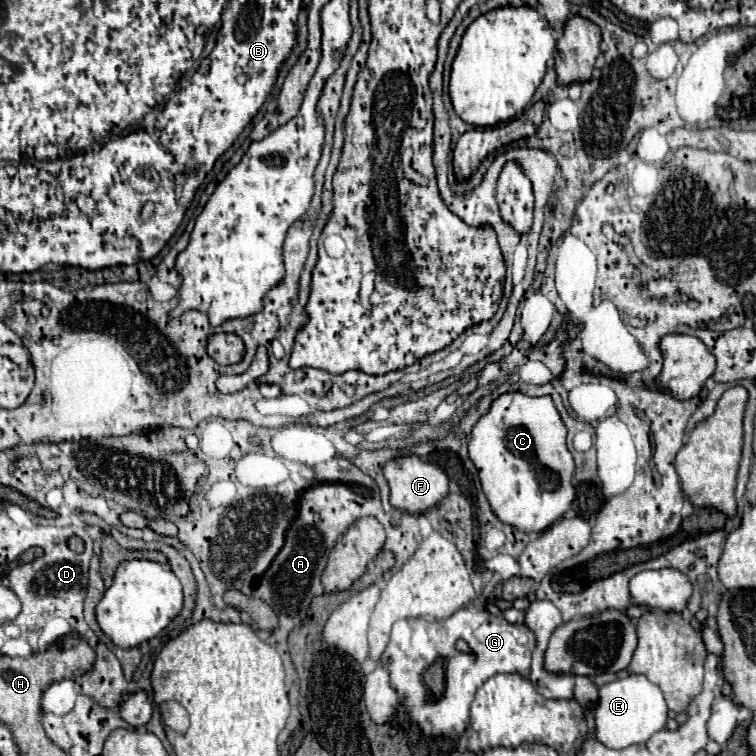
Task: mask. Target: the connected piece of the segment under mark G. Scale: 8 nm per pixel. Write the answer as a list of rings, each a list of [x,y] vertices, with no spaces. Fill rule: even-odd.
[[[460,609],[454,615],[440,621],[426,619],[402,619],[396,621],[390,633],[388,647],[382,655],[382,667],[390,673],[390,683],[402,697],[406,715],[428,737],[446,735],[458,739],[470,723],[470,703],[478,685],[496,673],[530,675],[530,631],[526,625],[512,625],[504,617],[490,615],[488,611]],[[464,639],[470,645],[470,653],[460,653],[456,641]],[[436,661],[444,663],[446,689],[440,699],[426,697],[422,689],[422,671]]]

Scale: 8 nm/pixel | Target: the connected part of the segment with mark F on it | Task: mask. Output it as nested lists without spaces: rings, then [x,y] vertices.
[[[404,455],[404,457],[390,459],[382,471],[384,471],[384,477],[390,487],[390,503],[396,509],[402,509],[408,513],[424,513],[426,509],[434,507],[448,493],[446,473],[438,465],[424,461],[416,455]]]

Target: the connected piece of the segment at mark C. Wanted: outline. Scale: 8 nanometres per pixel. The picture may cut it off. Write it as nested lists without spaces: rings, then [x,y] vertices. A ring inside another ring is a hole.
[[[520,391],[504,393],[496,397],[486,415],[478,419],[468,441],[470,459],[478,469],[482,491],[490,501],[494,515],[524,533],[540,533],[544,527],[552,525],[560,515],[564,515],[574,499],[572,475],[574,461],[566,449],[566,427],[548,395],[528,397]]]

